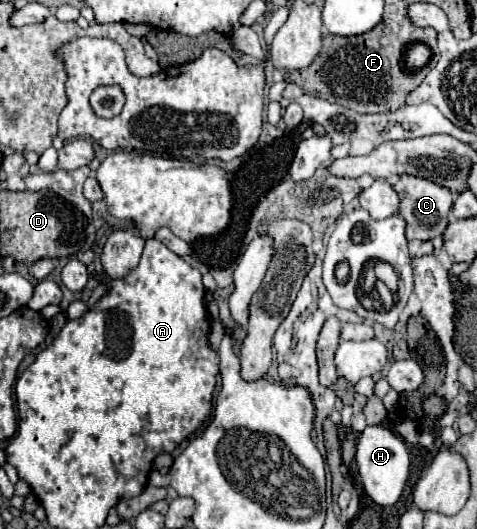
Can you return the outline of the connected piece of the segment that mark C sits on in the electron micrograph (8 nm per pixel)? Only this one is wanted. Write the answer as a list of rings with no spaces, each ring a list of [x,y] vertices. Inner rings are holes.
[[[401,175],[399,181],[393,185],[393,189],[399,193],[401,205],[399,215],[407,221],[407,239],[419,239],[419,241],[431,241],[437,235],[443,235],[447,223],[449,223],[449,211],[453,207],[453,193],[445,187],[439,187],[427,179],[419,179],[413,175]]]

